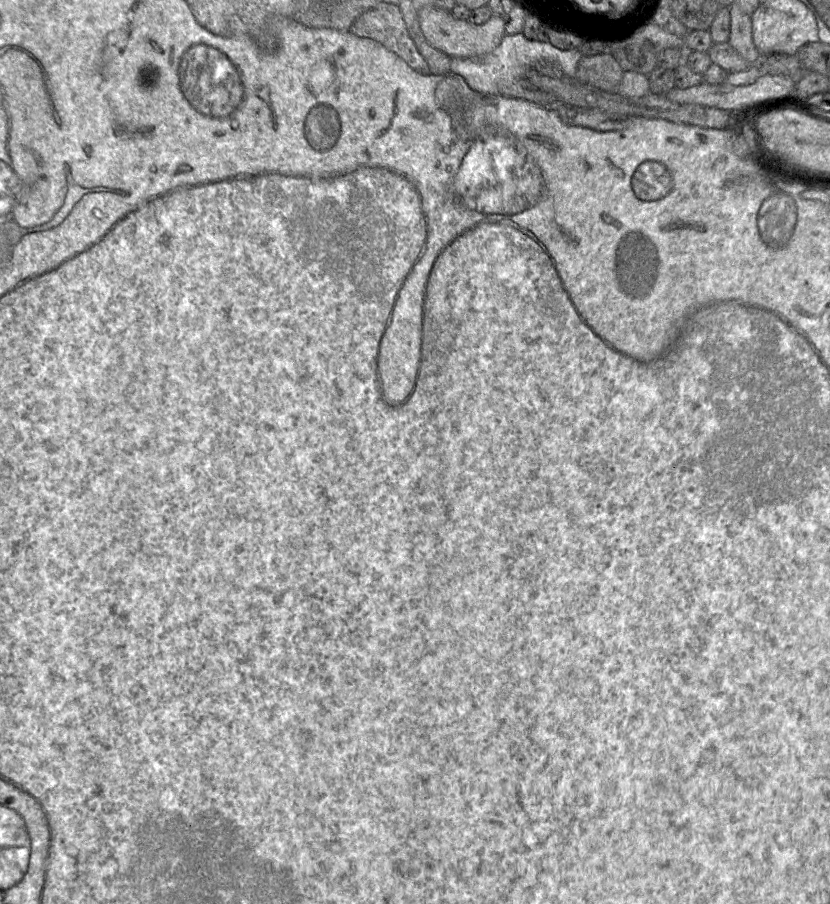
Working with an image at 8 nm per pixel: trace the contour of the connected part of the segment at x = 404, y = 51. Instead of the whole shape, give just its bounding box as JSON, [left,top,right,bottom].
[350,1,431,74]

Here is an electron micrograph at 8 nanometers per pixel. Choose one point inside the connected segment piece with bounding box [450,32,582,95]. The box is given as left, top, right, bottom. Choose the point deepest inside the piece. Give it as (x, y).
(509, 63)

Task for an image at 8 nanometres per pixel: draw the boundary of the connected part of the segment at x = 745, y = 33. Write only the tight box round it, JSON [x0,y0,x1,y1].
[728,3,760,65]

